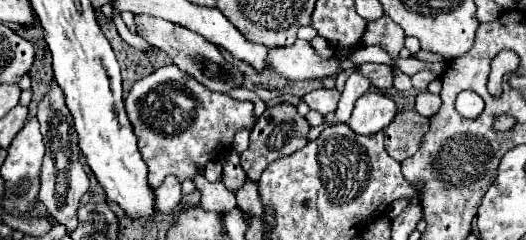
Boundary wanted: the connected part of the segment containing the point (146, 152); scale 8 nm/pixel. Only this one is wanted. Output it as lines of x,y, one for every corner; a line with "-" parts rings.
189,79
189,93
199,101
199,105
195,110
192,123
183,129
183,131
175,131
175,133
165,133
165,135
155,135
155,129
151,129
151,115
147,111
147,117
137,115
137,99
131,101
131,93
127,97
127,115
129,121
135,129
137,135
137,145
139,145
139,153
143,155
143,161
149,167
149,183
153,189
157,189
167,175
175,175
181,183
185,179
191,179
195,183
195,189
201,193
201,201
199,207
203,207
205,211
217,211
217,213
229,213
231,209
237,207
235,195
231,195
224,185
219,188
217,182
209,183
203,175
203,169
209,161
215,159
215,153
227,153
231,151
233,145
233,137
239,129
253,129
253,125
257,123
255,111
253,111
253,103
251,101
237,101
229,95
215,95
213,91
207,91
207,87
203,87
201,83
197,83
195,79

